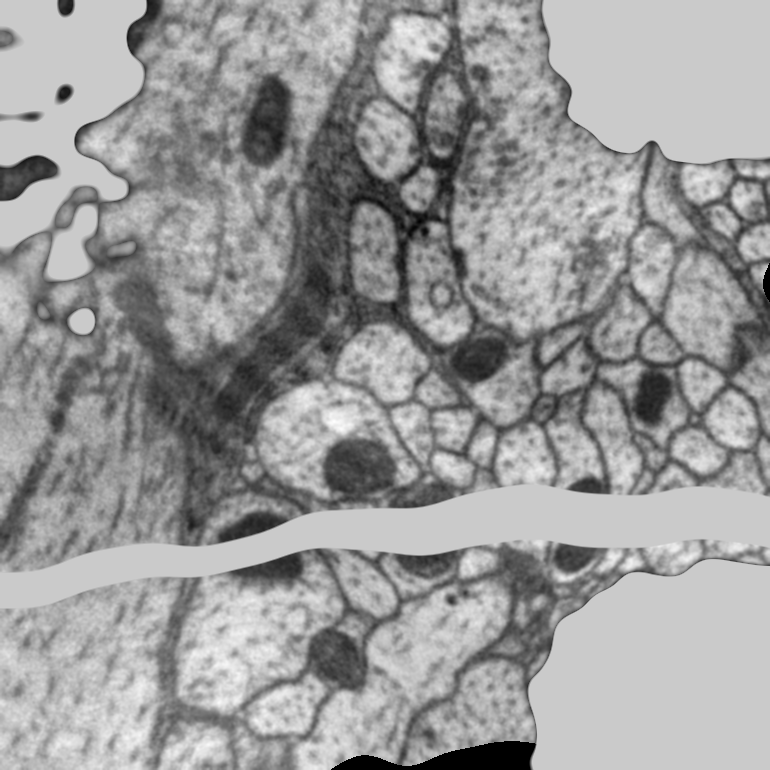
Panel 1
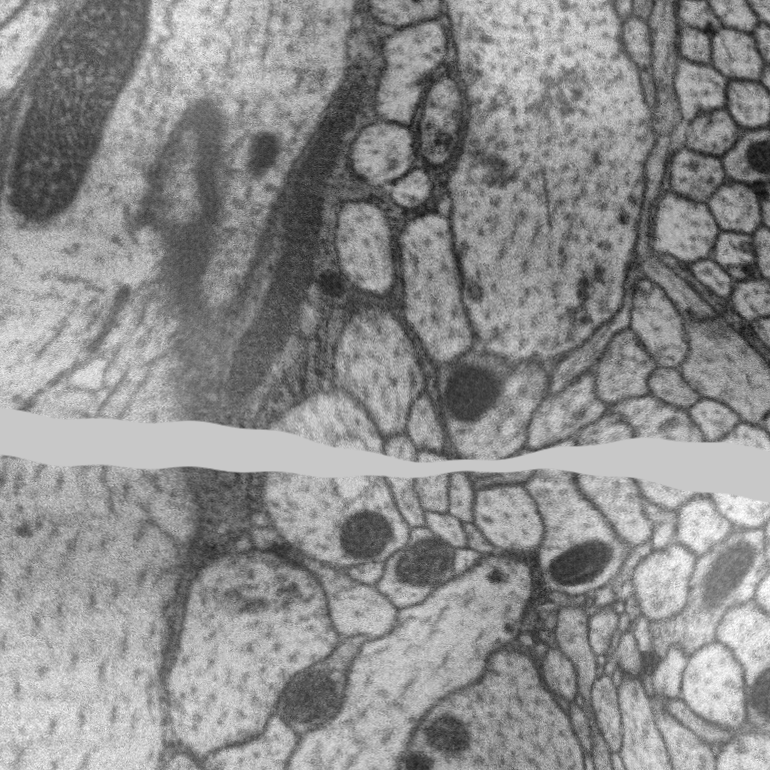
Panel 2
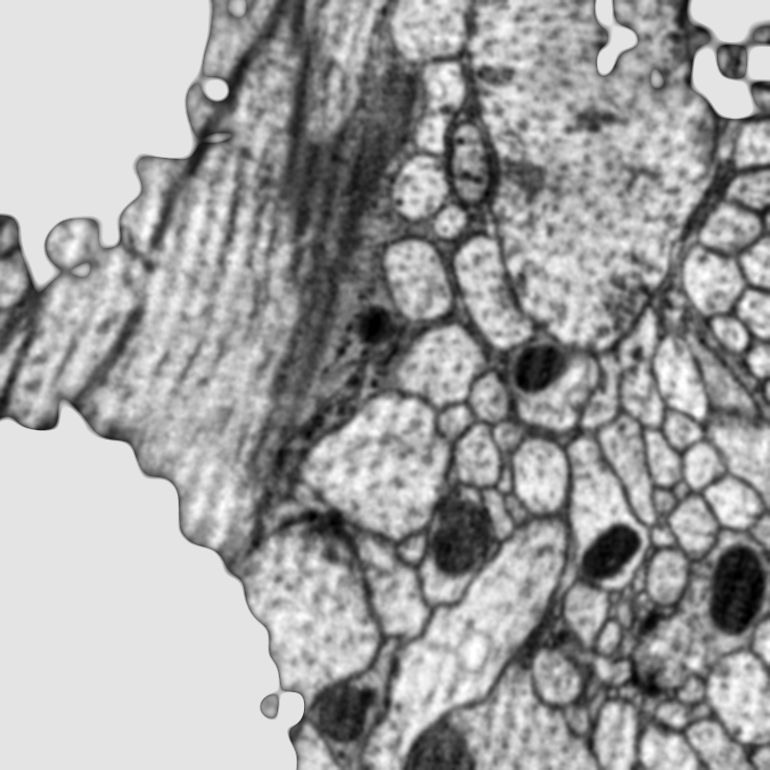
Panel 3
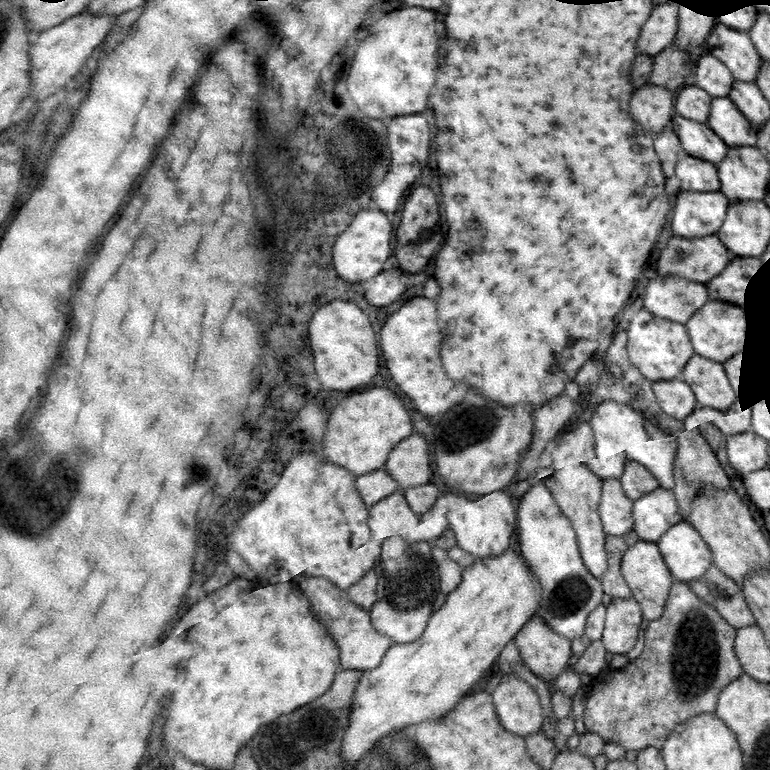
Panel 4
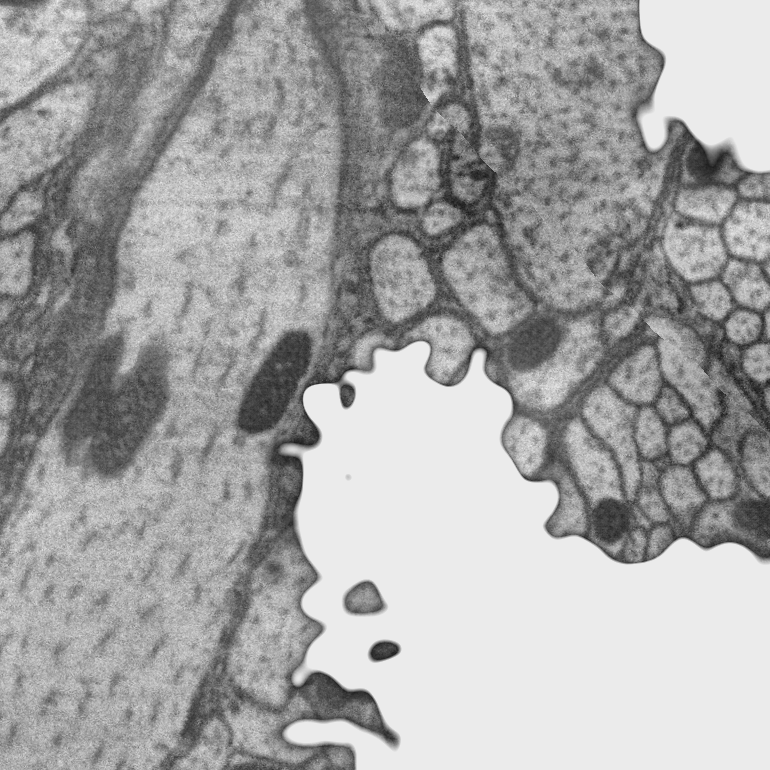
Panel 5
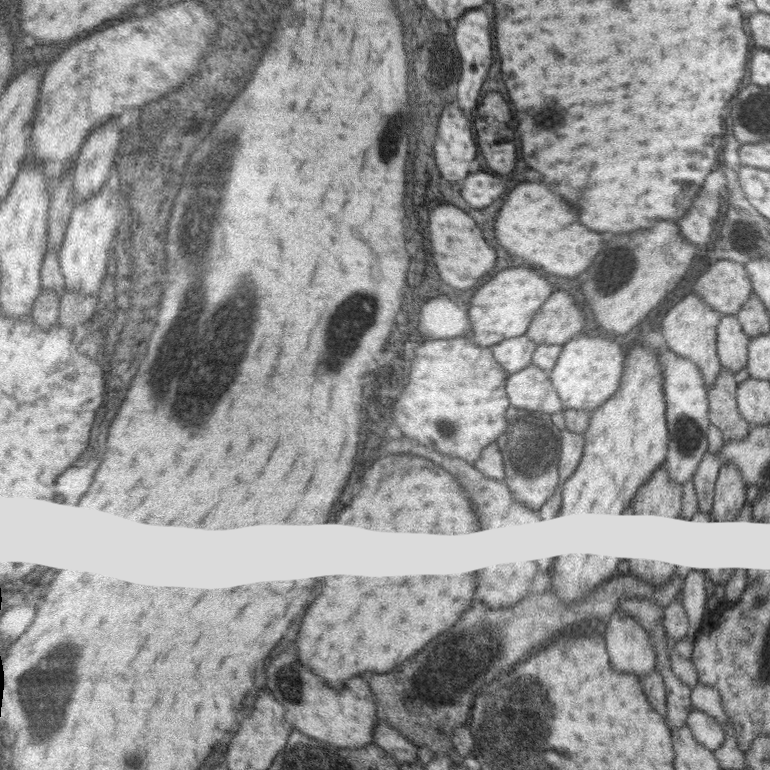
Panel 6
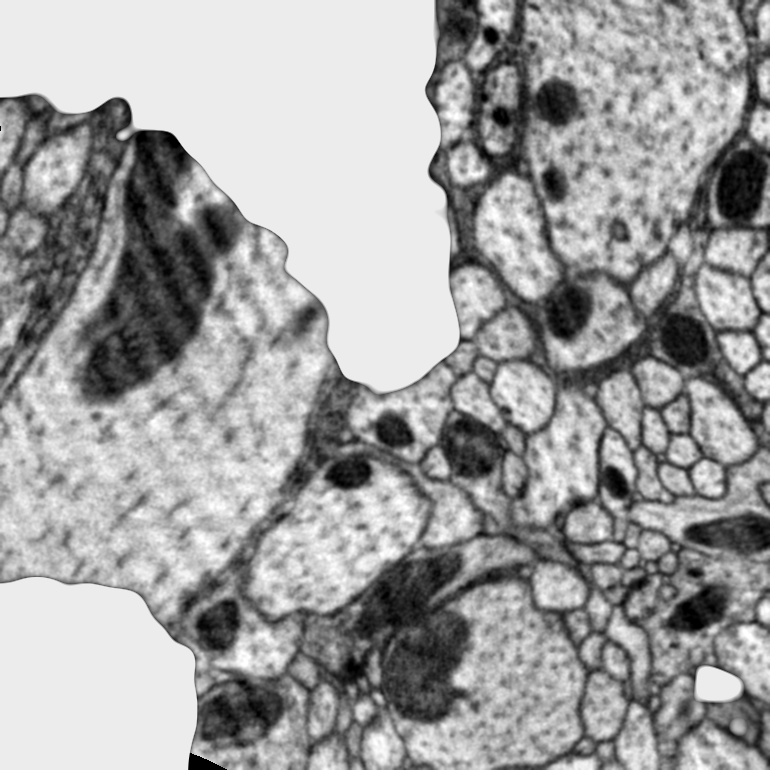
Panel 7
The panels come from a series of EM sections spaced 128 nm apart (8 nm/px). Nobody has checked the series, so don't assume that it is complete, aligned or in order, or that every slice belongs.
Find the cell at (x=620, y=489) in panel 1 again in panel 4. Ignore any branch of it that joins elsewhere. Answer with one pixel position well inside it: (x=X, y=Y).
(x=579, y=491)

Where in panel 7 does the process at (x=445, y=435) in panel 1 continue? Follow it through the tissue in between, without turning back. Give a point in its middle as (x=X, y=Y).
(x=473, y=399)

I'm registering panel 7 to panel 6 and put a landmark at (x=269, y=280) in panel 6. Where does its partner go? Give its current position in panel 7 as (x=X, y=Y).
(x=214, y=275)

